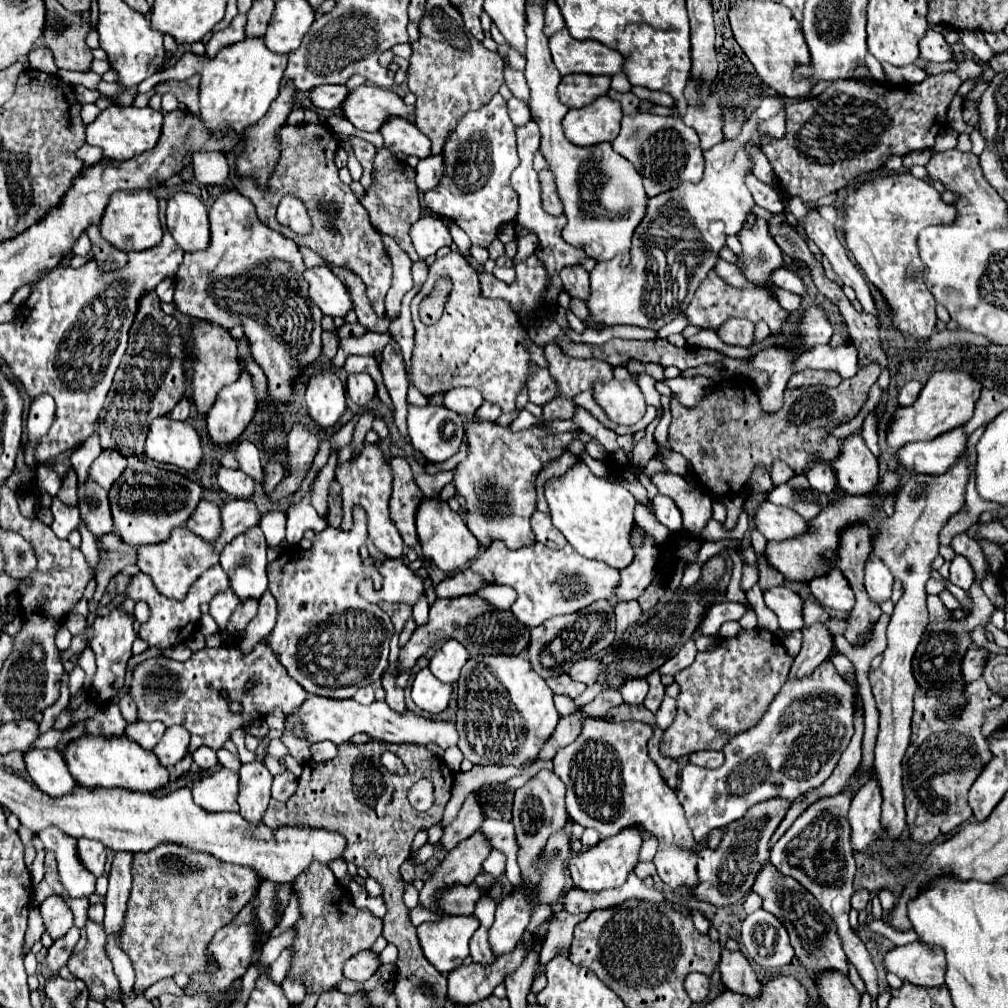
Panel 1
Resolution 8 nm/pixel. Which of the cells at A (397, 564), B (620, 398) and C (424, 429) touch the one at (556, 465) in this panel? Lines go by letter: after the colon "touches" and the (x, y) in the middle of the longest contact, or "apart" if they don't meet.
A: apart
B: apart
C: apart

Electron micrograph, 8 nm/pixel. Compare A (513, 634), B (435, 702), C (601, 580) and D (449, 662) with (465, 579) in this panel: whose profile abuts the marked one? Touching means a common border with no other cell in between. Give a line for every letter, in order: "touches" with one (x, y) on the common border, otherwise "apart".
A: touches (455, 597)
B: apart
C: touches (478, 573)
D: apart

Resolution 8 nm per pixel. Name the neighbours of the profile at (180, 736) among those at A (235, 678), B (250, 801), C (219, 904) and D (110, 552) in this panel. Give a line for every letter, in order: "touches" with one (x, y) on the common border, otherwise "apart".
A: touches (187, 730)
B: apart
C: apart
D: apart

